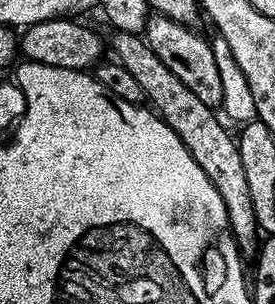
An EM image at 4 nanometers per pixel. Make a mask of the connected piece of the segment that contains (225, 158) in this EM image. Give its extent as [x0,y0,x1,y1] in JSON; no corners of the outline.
[112,31,258,256]

